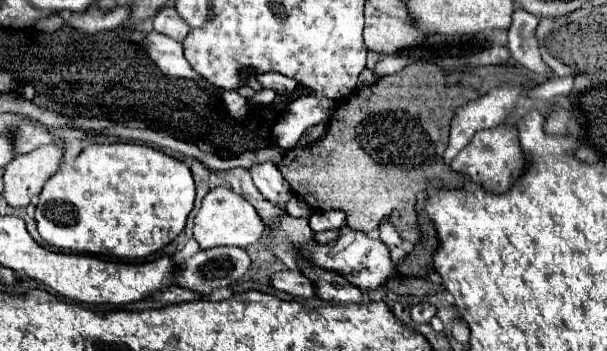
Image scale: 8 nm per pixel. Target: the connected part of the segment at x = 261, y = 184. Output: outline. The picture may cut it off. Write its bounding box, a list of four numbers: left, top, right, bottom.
[249,161,291,207]

